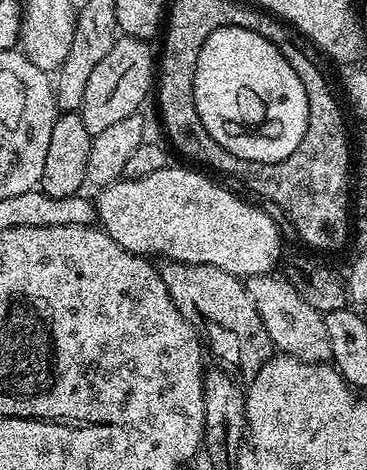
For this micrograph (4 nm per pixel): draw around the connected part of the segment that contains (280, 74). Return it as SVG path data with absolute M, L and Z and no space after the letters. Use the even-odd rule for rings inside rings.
M240 26L217 28L217 32L213 32L213 36L209 36L209 40L205 40L205 44L201 44L201 56L197 56L197 72L193 76L193 100L197 108L197 116L201 116L201 124L206 130L206 137L229 148L229 152L233 152L233 156L241 156L245 160L254 162L280 162L293 156L293 152L297 152L297 144L301 144L301 136L305 136L305 128L309 120L309 96L305 96L305 84L301 84L301 76L297 76L297 72L291 67L289 60L285 60L285 56L281 56L279 49L268 38Z

